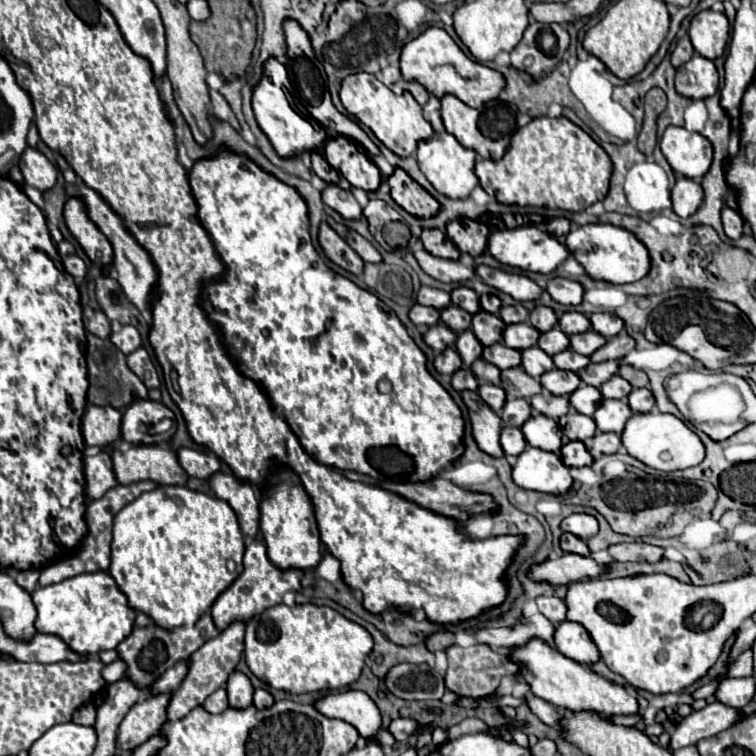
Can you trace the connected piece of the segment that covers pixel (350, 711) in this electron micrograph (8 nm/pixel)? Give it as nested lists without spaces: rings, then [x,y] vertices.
[[[342,691],[332,693],[316,701],[316,709],[332,719],[342,719],[358,729],[362,737],[370,737],[380,729],[380,711],[374,701],[362,691]]]

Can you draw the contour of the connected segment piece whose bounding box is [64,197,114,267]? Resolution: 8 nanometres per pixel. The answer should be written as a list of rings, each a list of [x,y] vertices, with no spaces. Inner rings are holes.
[[[68,197],[64,203],[64,221],[70,229],[70,233],[76,237],[76,241],[82,245],[86,255],[102,267],[108,267],[112,263],[114,251],[110,241],[100,233],[94,221],[88,217],[88,209],[84,209],[84,201],[80,197]]]

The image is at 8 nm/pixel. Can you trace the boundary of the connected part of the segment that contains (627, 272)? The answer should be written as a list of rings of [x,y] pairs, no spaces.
[[[584,225],[572,227],[564,241],[570,255],[586,269],[586,273],[594,281],[608,281],[608,283],[634,283],[642,279],[650,269],[650,257],[646,247],[626,229],[614,225]]]

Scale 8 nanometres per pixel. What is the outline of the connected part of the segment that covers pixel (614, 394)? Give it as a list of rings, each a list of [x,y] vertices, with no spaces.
[[[614,375],[610,377],[604,385],[600,385],[600,393],[602,397],[608,397],[608,399],[626,399],[632,391],[632,385],[622,379],[620,375]]]

